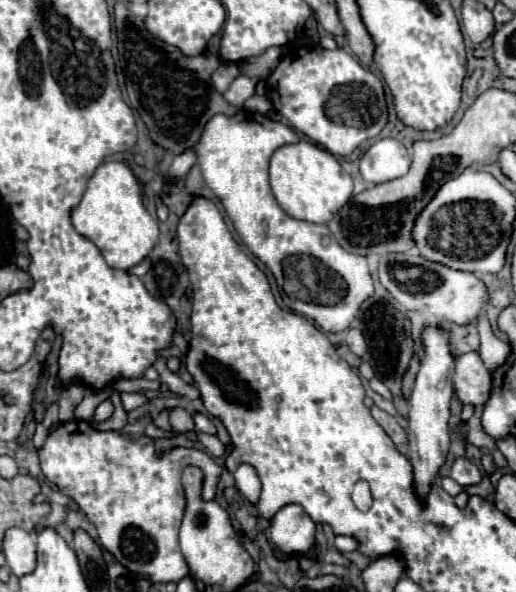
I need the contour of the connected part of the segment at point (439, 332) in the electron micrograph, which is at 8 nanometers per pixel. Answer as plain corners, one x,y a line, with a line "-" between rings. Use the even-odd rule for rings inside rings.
425,325
421,331
421,367
415,377
415,387
409,397
409,459
415,473
415,489
425,497
431,483
437,479
449,451
449,403
453,397
455,357
449,347
449,331
437,325

